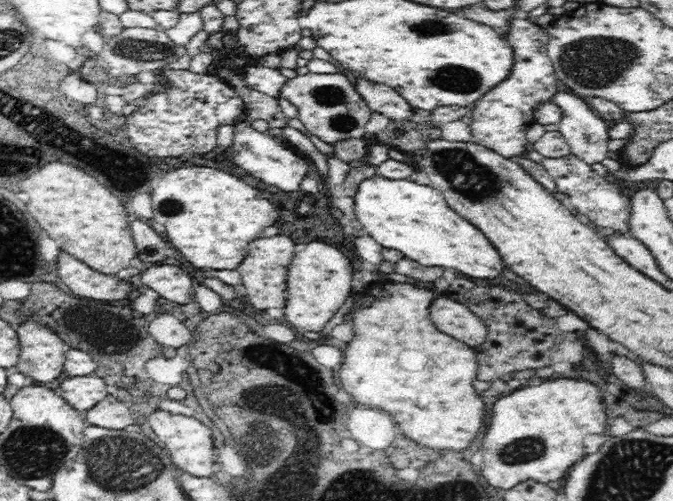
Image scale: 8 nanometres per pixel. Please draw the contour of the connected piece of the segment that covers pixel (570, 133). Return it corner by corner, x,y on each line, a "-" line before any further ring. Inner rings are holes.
560,88
552,100
560,110
560,132
572,148
572,154
586,164
600,164
608,156
610,128
580,96

